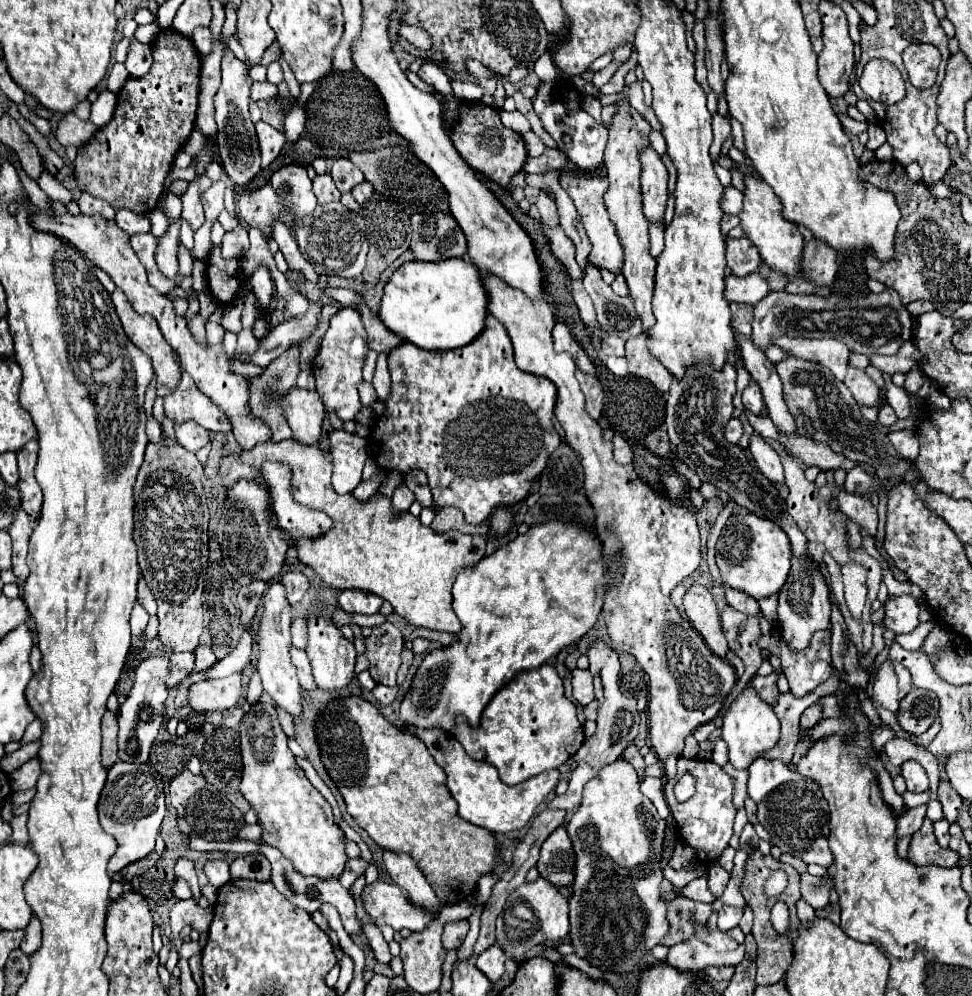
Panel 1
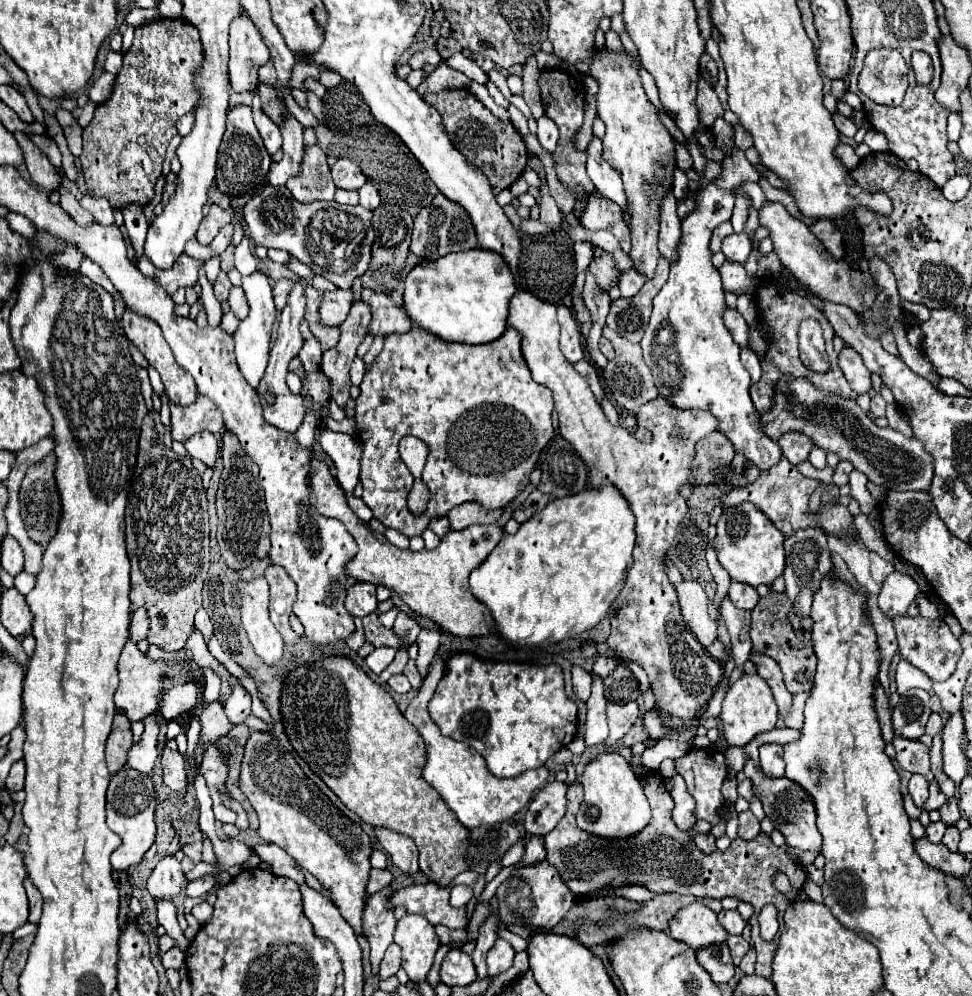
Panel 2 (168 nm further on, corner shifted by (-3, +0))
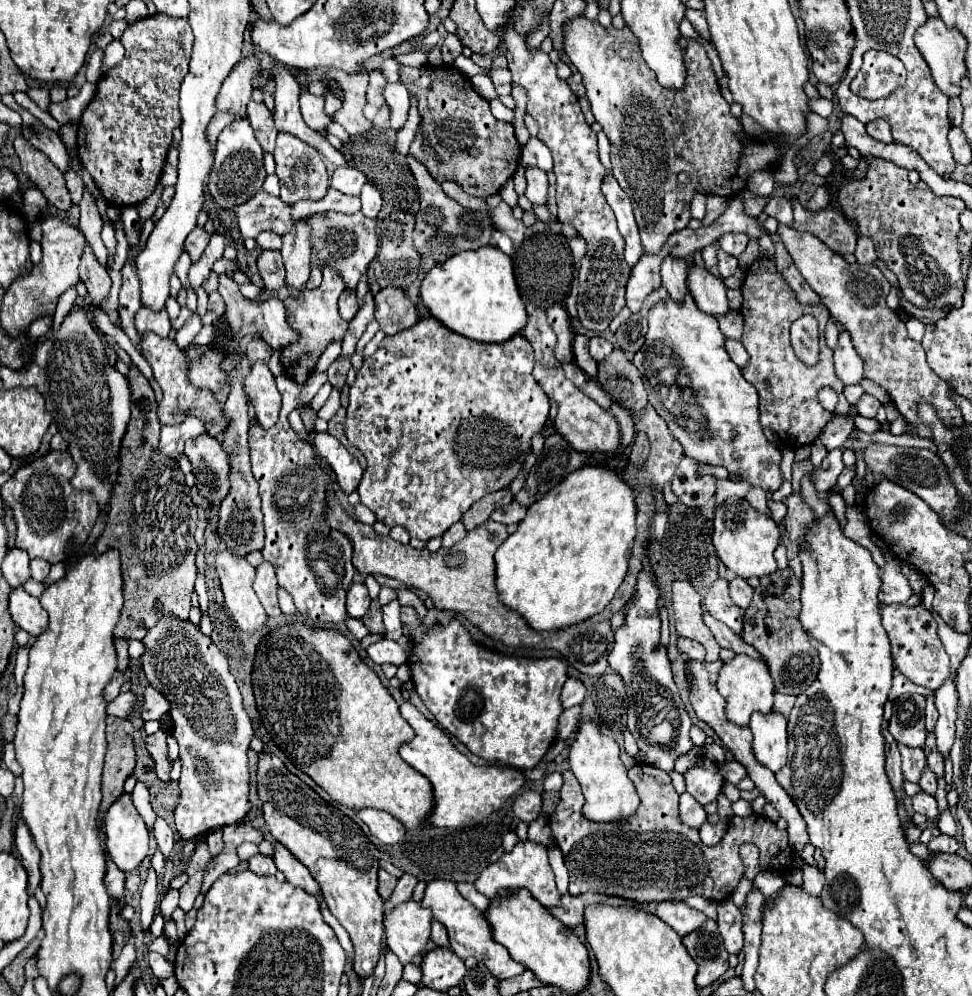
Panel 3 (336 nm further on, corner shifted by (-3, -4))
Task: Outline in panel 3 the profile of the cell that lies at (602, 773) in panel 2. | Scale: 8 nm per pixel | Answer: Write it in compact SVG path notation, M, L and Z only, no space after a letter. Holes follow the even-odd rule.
M593 723L581 725L577 739L571 743L569 763L571 763L571 771L575 773L577 781L583 787L583 797L585 797L583 815L589 821L613 823L613 821L629 819L631 815L635 815L641 801L635 791L635 785L627 777L625 765L619 759L619 745L613 739L603 737Z

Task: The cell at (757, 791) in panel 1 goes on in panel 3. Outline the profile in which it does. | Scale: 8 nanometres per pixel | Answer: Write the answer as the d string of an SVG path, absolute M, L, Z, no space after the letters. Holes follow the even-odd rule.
M751 715L753 751L757 759L777 773L787 763L787 721L783 715Z

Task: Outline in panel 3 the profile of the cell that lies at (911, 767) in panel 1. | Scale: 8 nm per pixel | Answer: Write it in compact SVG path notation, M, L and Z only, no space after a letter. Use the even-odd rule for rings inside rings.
M919 791L915 797L911 797L911 803L913 803L913 809L915 809L917 813L927 815L929 819L937 819L939 811L937 811L937 801L935 801L935 797L927 795L925 791Z

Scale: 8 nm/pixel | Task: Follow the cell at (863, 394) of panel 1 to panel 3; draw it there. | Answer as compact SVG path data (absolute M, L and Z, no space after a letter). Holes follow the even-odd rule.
M839 333L839 343L835 347L835 373L843 385L859 385L863 379L863 359L857 355L849 333Z

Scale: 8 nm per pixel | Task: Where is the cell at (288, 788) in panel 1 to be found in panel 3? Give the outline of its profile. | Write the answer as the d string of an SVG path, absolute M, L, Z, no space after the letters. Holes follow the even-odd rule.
M259 753L257 795L263 801L263 817L269 833L311 871L325 895L329 911L349 933L355 947L355 973L369 977L383 951L383 899L377 893L377 847L355 821L333 809L309 785L301 783L273 753Z

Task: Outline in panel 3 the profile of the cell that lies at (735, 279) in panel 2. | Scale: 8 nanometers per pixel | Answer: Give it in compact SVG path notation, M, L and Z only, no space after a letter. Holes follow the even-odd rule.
M719 251L717 259L719 259L719 273L721 273L723 279L731 277L737 271L737 259L733 255L727 255L727 253Z

